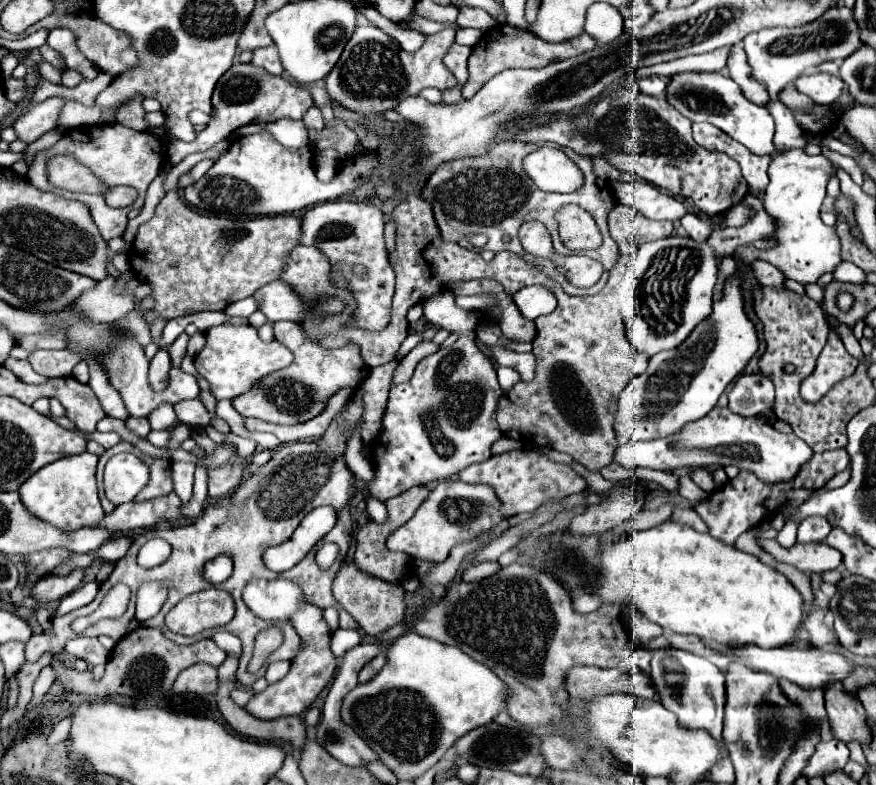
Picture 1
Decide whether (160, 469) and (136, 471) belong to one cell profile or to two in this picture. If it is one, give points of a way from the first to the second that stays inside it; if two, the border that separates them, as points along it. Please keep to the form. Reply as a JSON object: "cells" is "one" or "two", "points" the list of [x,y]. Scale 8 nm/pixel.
{"cells":"two","points":[[141,457],[142,461],[149,467],[150,472]]}

